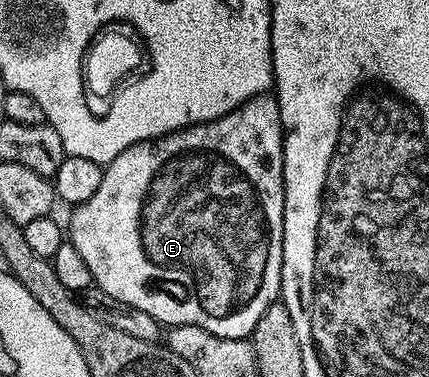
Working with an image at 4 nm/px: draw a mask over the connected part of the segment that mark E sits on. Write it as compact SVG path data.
M257 93L234 110L218 119L207 119L169 130L150 139L143 139L125 147L111 163L105 164L99 188L87 200L77 204L70 215L68 239L84 257L96 286L104 293L112 293L116 301L128 301L144 313L152 313L163 325L199 326L220 338L246 339L253 336L256 321L278 298L282 289L282 242L284 241L284 177L282 158L285 155L286 132L282 126L282 113L278 96Z

